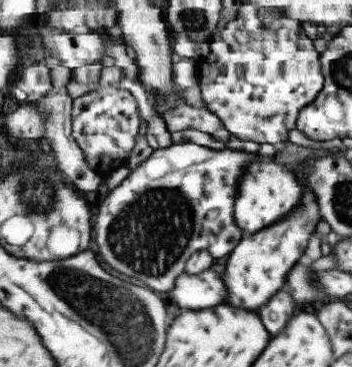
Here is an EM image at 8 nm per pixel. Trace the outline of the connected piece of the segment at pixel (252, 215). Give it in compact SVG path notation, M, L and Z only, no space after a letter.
M272 158L252 162L239 181L234 210L237 225L248 233L256 233L270 227L270 223L277 224L290 217L290 213L294 213L301 204L303 194L297 178L296 173L288 166L275 162Z

